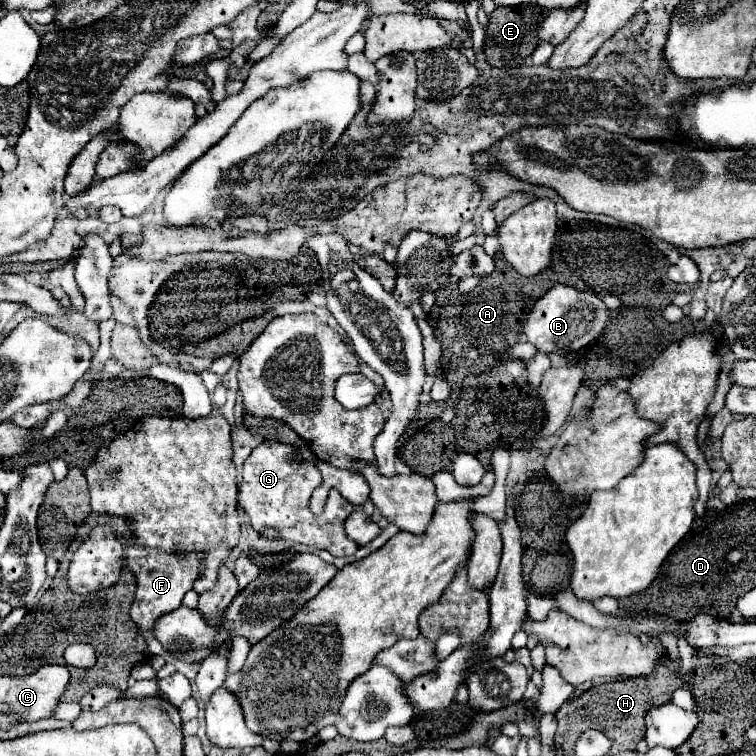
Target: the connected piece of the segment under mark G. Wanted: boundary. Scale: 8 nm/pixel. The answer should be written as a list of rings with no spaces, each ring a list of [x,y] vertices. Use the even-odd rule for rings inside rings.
[[[264,441],[246,459],[242,485],[238,487],[238,505],[250,515],[252,527],[264,533],[266,537],[292,539],[296,543],[324,549],[334,557],[356,553],[358,545],[346,537],[342,527],[344,519],[352,513],[352,505],[336,489],[330,489],[324,513],[312,515],[308,509],[308,499],[312,491],[322,483],[320,471],[316,469],[316,465],[308,465],[308,463],[302,465],[300,471],[294,471],[288,465],[290,455],[292,455],[290,445]]]

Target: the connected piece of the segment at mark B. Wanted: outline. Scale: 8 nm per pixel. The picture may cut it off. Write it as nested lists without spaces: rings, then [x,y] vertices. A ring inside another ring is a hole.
[[[554,285],[536,301],[522,331],[526,339],[532,345],[536,345],[538,351],[564,355],[594,343],[604,333],[610,319],[612,319],[612,311],[598,295],[590,291],[572,289],[570,285]]]

